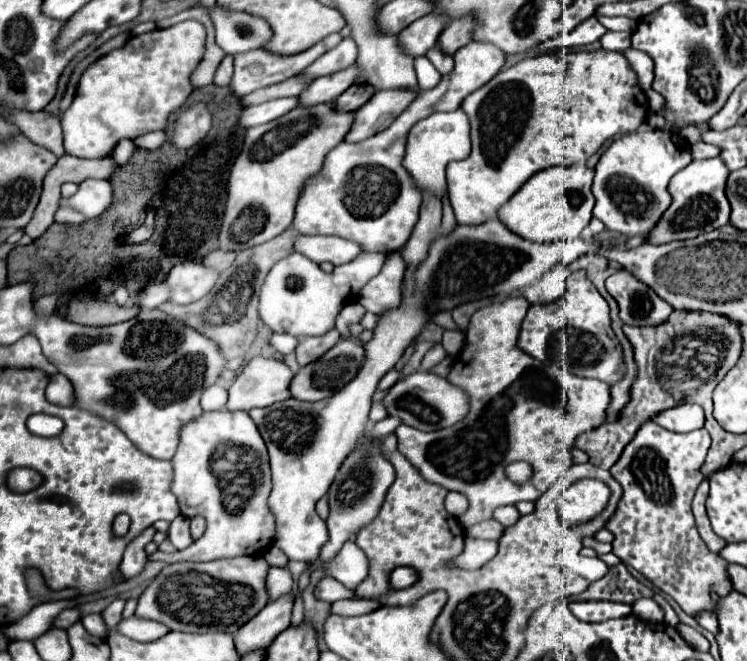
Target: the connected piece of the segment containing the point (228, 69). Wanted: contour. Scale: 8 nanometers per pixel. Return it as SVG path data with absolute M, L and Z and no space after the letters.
M225 55L223 61L221 61L219 67L217 67L217 73L215 73L215 85L227 87L227 85L231 83L231 77L233 77L233 57L231 57L231 55Z

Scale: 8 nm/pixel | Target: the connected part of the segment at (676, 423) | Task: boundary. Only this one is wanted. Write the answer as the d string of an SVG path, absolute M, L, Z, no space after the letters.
M679 405L679 407L667 409L665 413L659 413L653 421L669 431L689 433L703 427L705 413L699 405Z

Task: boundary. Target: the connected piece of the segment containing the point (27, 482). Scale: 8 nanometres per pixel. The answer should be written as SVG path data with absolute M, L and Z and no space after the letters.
M15 468L9 473L7 477L7 483L13 491L29 491L33 487L37 487L39 483L42 483L43 477L41 474L27 468Z

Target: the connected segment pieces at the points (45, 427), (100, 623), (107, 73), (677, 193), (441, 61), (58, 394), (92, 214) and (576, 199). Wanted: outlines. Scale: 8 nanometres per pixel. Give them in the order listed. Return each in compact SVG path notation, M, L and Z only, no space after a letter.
M31 415L27 429L39 437L57 437L63 431L63 419L52 415Z
M85 615L83 617L83 627L91 633L91 635L95 635L95 637L107 637L109 635L109 627L105 625L105 621L101 619L101 615Z
M183 21L167 29L155 29L143 35L133 35L121 49L107 53L93 61L81 75L75 99L67 111L63 111L63 147L67 155L81 159L105 159L111 157L115 145L121 139L135 139L149 131L165 131L169 117L187 105L193 93L191 73L201 61L205 51L205 27L199 21Z
M721 157L693 161L681 173L673 177L669 183L669 193L673 193L673 203L665 211L665 217L657 223L657 229L649 235L649 243L669 243L681 239L693 239L713 229L719 229L729 223L731 205L725 197L725 183L729 177L729 169L725 167Z
M437 45L427 51L427 59L435 65L435 69L437 69L441 75L447 75L447 73L453 71L453 57L447 55L447 53L443 53Z
M53 375L51 377L47 391L45 391L45 397L53 405L63 405L63 407L75 405L75 391L73 391L71 381L65 375Z
M85 179L79 185L79 191L69 197L61 199L61 205L71 205L87 219L97 219L113 205L113 185L111 181L99 181L99 179Z
M569 165L569 167L549 167L535 173L523 189L519 189L505 207L499 211L499 219L517 235L529 241L559 241L559 239L577 239L581 231L591 221L591 211L595 197L591 193L595 171L587 165Z

